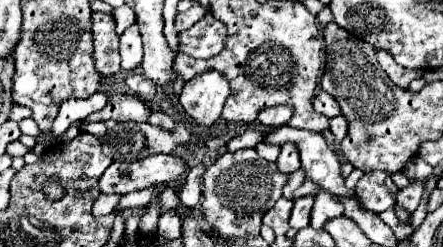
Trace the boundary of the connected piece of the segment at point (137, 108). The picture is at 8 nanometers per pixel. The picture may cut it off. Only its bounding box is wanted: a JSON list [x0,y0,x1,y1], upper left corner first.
[83,94,151,124]

